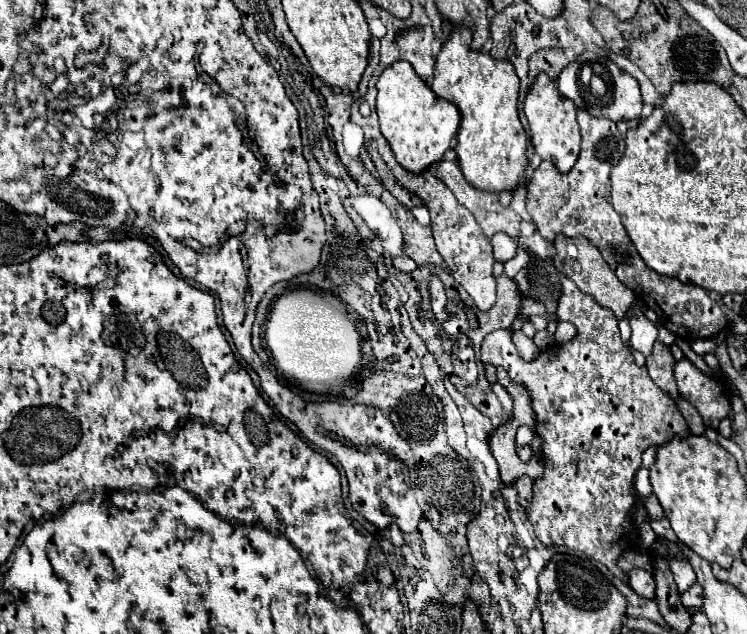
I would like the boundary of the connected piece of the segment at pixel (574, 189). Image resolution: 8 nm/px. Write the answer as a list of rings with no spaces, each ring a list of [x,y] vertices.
[[[578,110],[578,124],[582,128],[582,150],[574,168],[568,174],[560,174],[550,160],[542,160],[526,184],[526,208],[536,222],[540,236],[546,242],[552,242],[556,234],[586,236],[600,250],[602,258],[624,282],[624,286],[644,300],[646,306],[658,314],[660,326],[668,328],[672,334],[688,342],[720,334],[728,324],[720,306],[704,288],[696,284],[684,284],[676,278],[660,276],[650,270],[628,238],[618,212],[610,204],[610,168],[620,160],[626,148],[616,124],[604,116],[590,116],[584,110]]]

